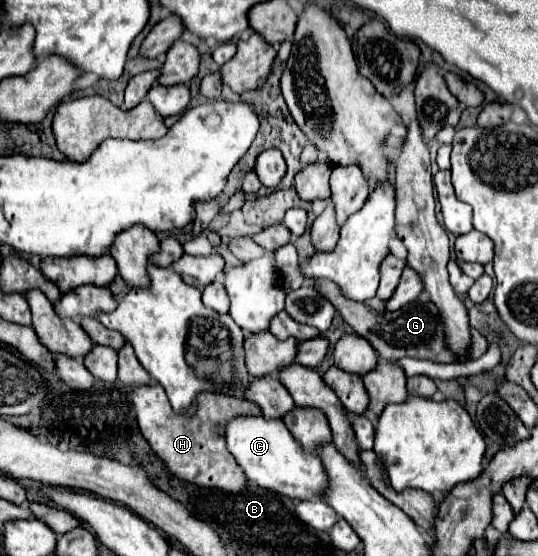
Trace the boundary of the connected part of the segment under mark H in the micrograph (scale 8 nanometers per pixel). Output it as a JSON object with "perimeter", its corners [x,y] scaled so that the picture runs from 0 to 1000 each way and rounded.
{"perimeter":[[[297,689],[249,696],[242,718],[249,728],[253,757],[264,782],[279,797],[283,811],[312,836],[312,844],[323,854],[331,854],[342,865],[364,869],[372,876],[401,876],[401,879],[435,883],[435,887],[454,879],[457,858],[454,858],[454,847],[442,840],[439,826],[431,822],[431,815],[420,808],[416,764],[439,746],[480,746],[483,732],[446,714],[375,703],[368,707],[364,743],[353,750],[338,750],[335,743],[316,736],[312,714],[309,707],[301,707]]]}

